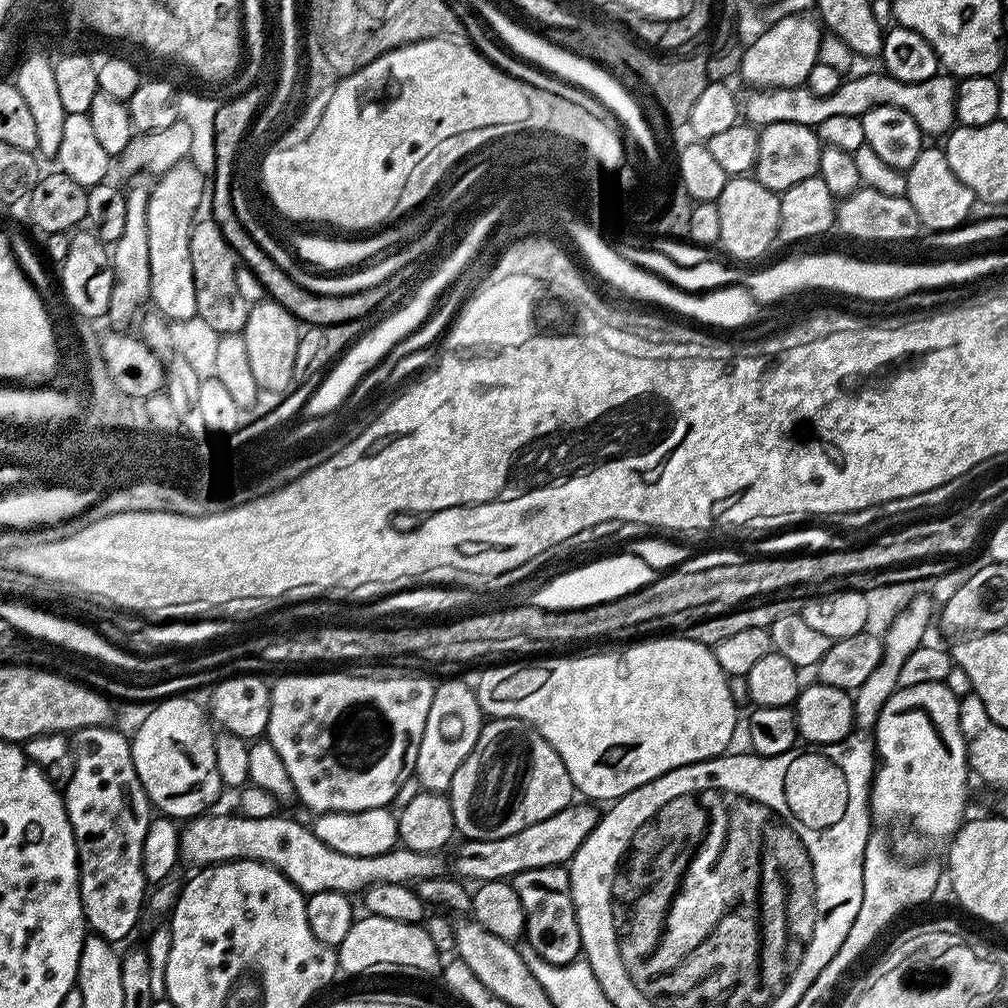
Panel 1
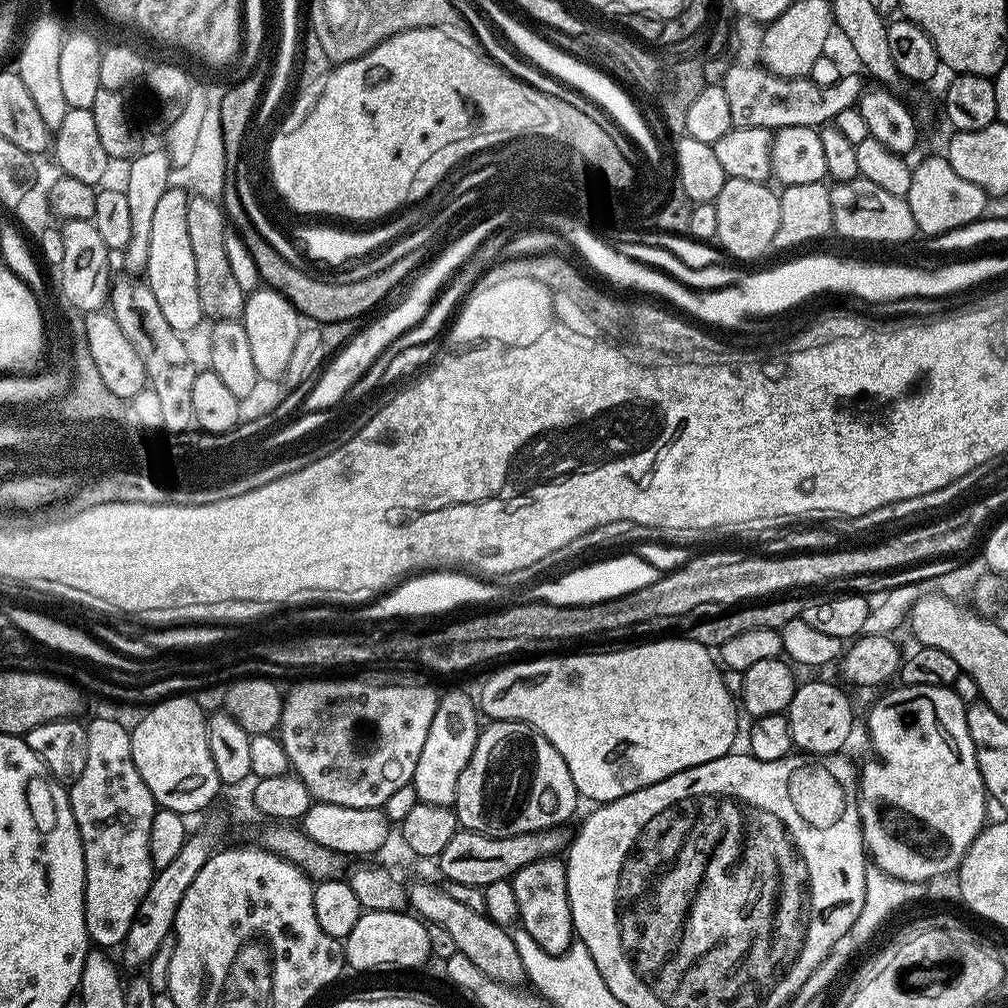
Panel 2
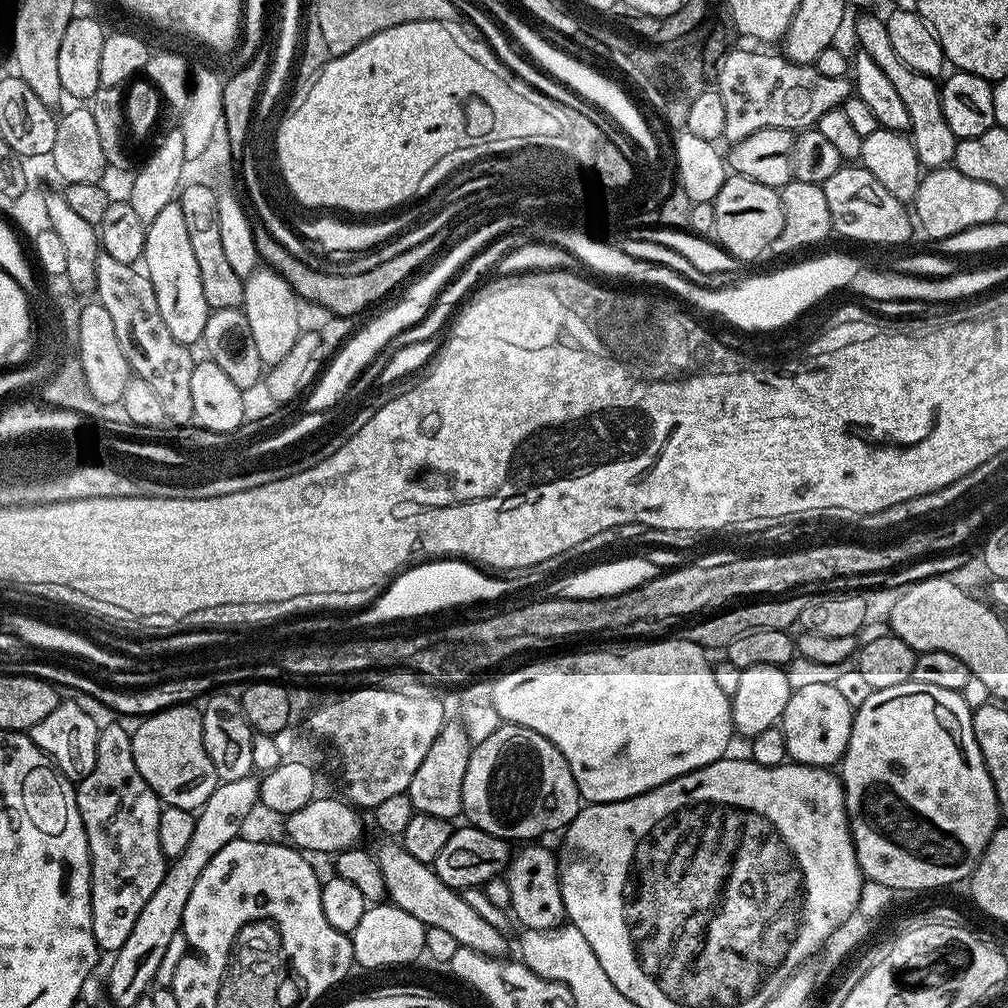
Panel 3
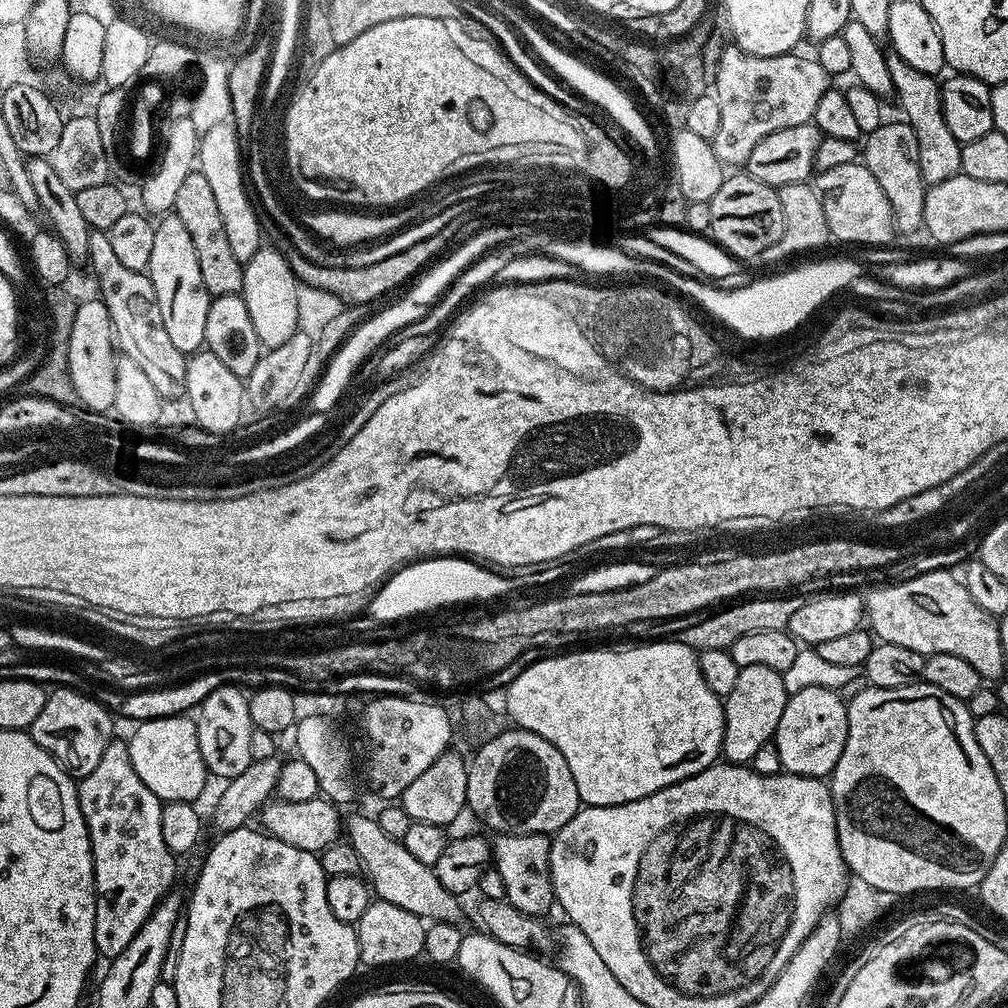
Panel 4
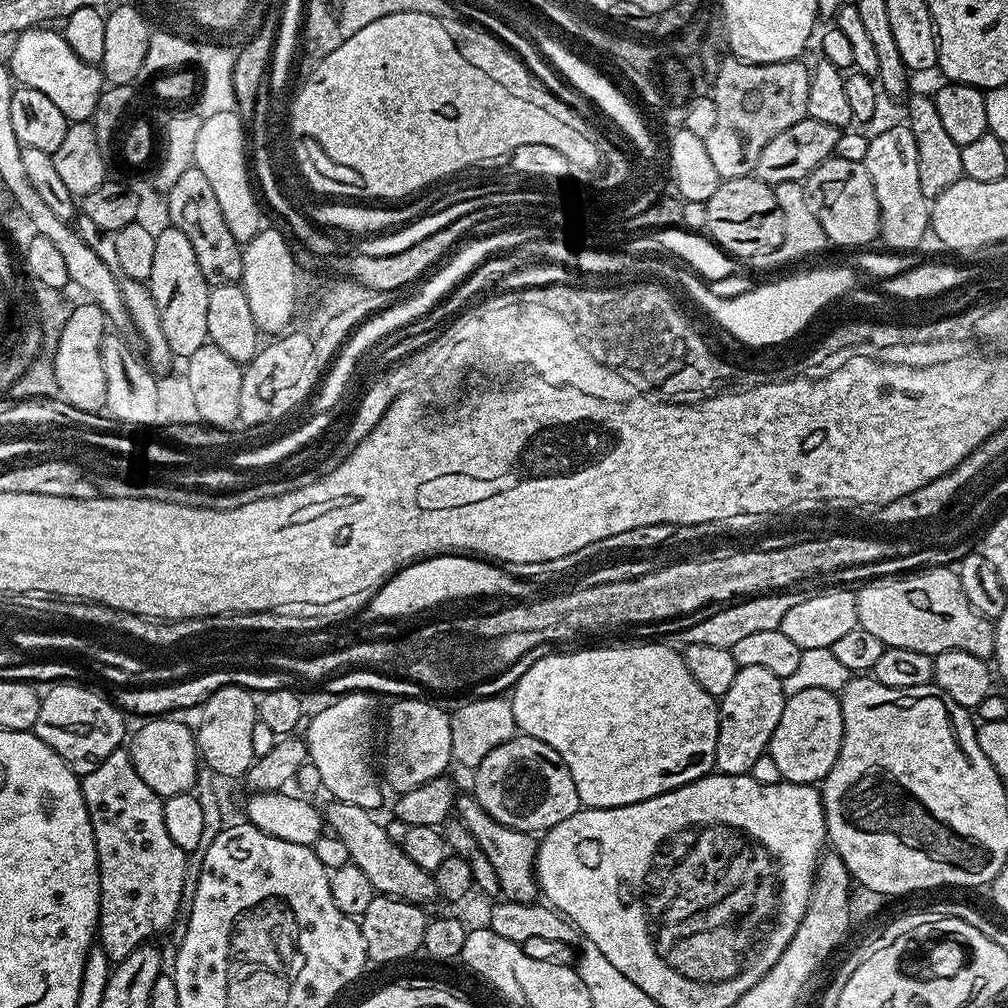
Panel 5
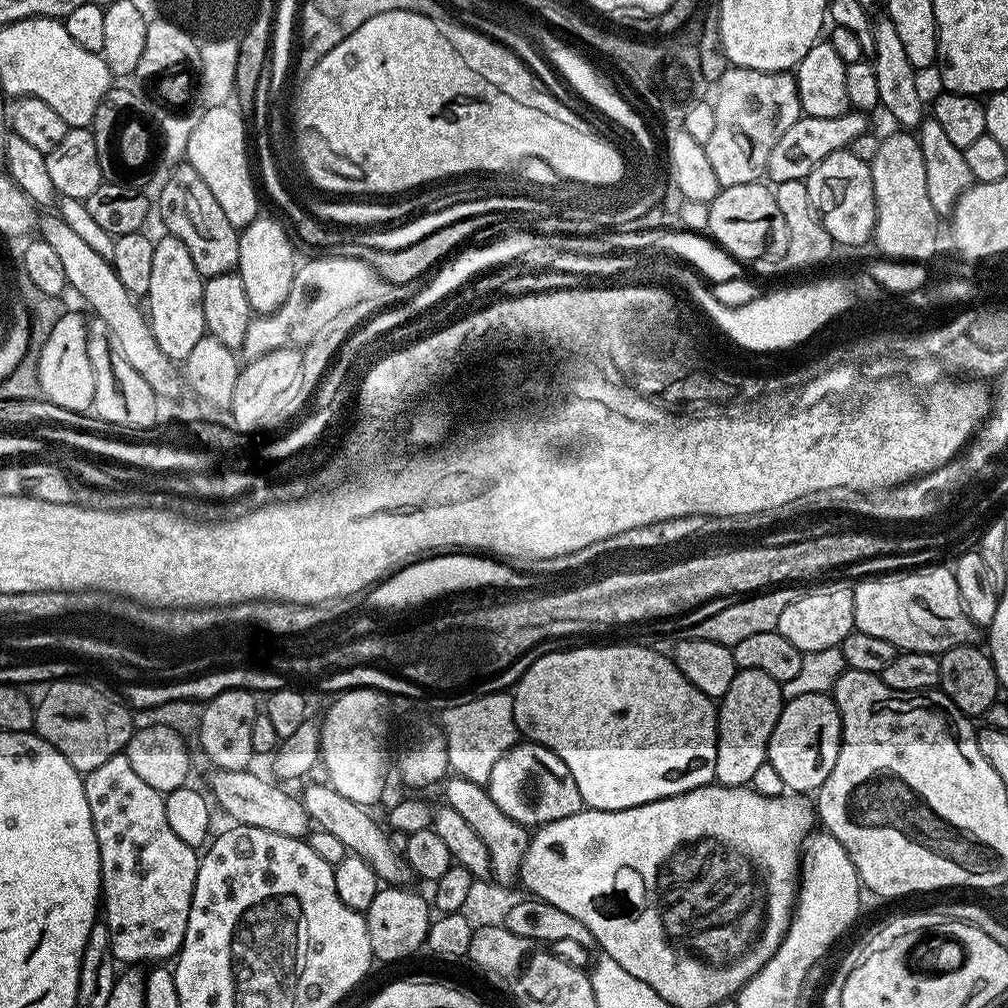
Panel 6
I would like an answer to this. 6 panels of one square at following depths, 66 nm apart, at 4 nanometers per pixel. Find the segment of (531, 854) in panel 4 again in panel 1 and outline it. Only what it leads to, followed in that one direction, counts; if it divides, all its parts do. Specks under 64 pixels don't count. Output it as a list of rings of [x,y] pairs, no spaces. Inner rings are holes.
[[[557,866],[554,868],[535,868],[526,870],[511,877],[510,883],[514,890],[518,890],[518,898],[522,898],[522,910],[524,911],[524,936],[527,943],[534,946],[534,950],[543,960],[551,964],[569,964],[581,955],[580,931],[578,930],[578,918],[572,901],[572,887],[568,881],[568,868]]]

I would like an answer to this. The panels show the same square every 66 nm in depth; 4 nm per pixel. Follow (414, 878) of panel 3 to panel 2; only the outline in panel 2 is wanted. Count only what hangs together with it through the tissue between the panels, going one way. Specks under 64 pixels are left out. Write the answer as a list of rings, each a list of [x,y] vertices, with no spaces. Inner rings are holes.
[[[416,884],[408,888],[408,903],[411,911],[428,924],[443,926],[454,938],[456,951],[462,953],[482,974],[494,978],[503,984],[520,986],[525,983],[522,957],[518,954],[518,946],[514,946],[512,932],[505,925],[496,924],[489,916],[478,910],[470,910],[470,906],[450,898],[448,892],[436,884]]]

